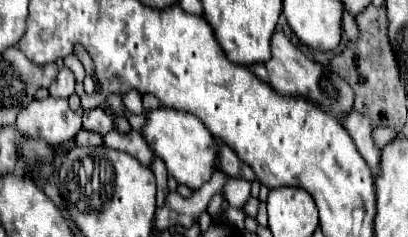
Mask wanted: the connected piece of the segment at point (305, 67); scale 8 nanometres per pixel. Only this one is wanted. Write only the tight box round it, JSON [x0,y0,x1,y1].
[264,30,352,118]

